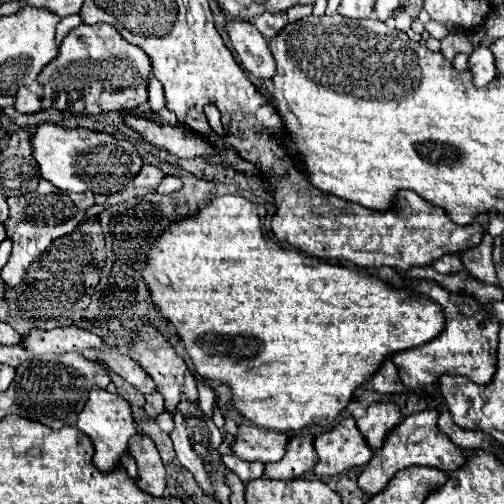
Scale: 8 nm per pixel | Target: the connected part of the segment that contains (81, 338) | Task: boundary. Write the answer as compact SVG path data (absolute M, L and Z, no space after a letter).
M76 326L54 328L54 330L30 330L26 338L22 338L24 348L30 354L62 354L62 352L84 352L92 348L102 350L102 338L86 332Z

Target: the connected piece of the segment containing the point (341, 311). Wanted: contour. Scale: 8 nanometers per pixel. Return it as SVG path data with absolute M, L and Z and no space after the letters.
M242 196L214 198L210 204L206 204L198 212L198 216L190 216L186 220L180 220L176 226L170 226L154 242L152 250L148 252L148 266L144 268L142 274L150 288L154 304L160 308L162 316L168 318L176 326L176 332L182 338L184 348L190 354L200 378L218 380L218 382L228 384L234 392L234 408L242 416L252 420L256 426L276 430L276 432L286 432L286 434L302 434L312 428L330 428L330 422L336 422L338 416L348 406L348 402L354 398L356 388L360 388L372 374L376 374L378 368L382 366L382 362L386 362L396 352L416 348L416 346L422 346L422 344L438 338L446 326L442 308L426 296L394 288L388 282L380 280L378 276L374 276L366 270L350 270L346 266L322 262L308 254L290 252L290 250L280 248L276 242L266 238L264 228L260 224L258 206L248 202Z

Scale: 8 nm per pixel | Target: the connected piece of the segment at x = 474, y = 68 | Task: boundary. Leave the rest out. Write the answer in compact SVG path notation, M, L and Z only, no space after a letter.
M486 46L474 48L474 52L468 56L468 70L472 72L472 82L476 86L486 86L496 78L496 64L494 56Z

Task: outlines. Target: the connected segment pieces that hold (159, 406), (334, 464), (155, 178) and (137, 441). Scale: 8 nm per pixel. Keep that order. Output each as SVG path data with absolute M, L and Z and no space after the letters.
M160 392L146 394L146 406L144 406L144 410L146 410L146 414L150 418L156 418L164 410L164 398L160 396Z
M346 418L336 430L316 436L314 448L320 458L314 466L316 476L336 476L354 466L362 468L372 458L372 450L356 428L354 418Z
M142 166L142 170L136 174L134 184L136 186L148 186L148 188L156 188L160 184L160 180L164 178L164 172L158 166Z
M136 432L130 442L130 456L138 464L136 484L152 496L162 496L166 488L166 470L152 438L142 432Z

